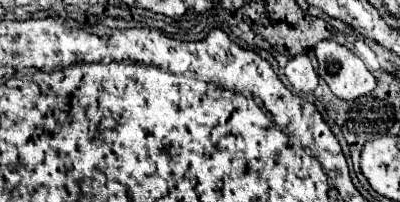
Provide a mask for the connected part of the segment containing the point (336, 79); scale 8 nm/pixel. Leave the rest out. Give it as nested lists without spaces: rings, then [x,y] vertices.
[[[321,41],[315,47],[319,75],[325,79],[333,95],[345,101],[363,97],[375,89],[375,77],[363,61],[337,41]]]

